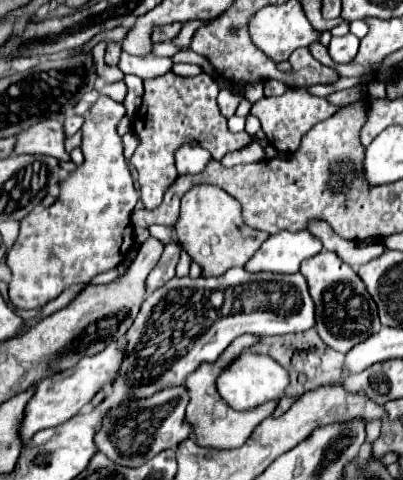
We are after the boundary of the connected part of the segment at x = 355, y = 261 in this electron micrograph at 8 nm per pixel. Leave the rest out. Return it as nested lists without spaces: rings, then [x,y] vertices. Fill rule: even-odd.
[[[314,220],[314,224],[310,226],[310,232],[314,236],[318,236],[318,240],[322,242],[322,246],[330,252],[336,252],[340,258],[344,258],[344,262],[348,266],[352,266],[354,270],[366,262],[370,262],[372,258],[380,256],[386,248],[382,244],[368,244],[368,246],[358,246],[356,242],[338,238],[336,234],[332,234],[332,230],[324,224]]]

